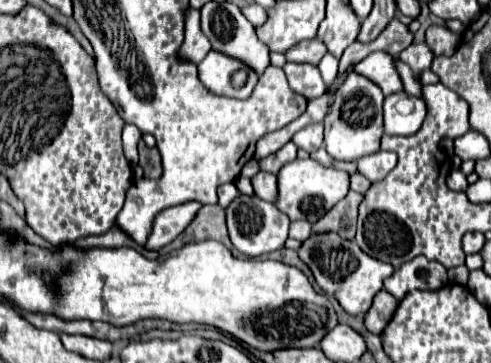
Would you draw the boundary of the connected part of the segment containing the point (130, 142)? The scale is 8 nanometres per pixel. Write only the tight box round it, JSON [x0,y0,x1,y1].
[122,123,142,166]

